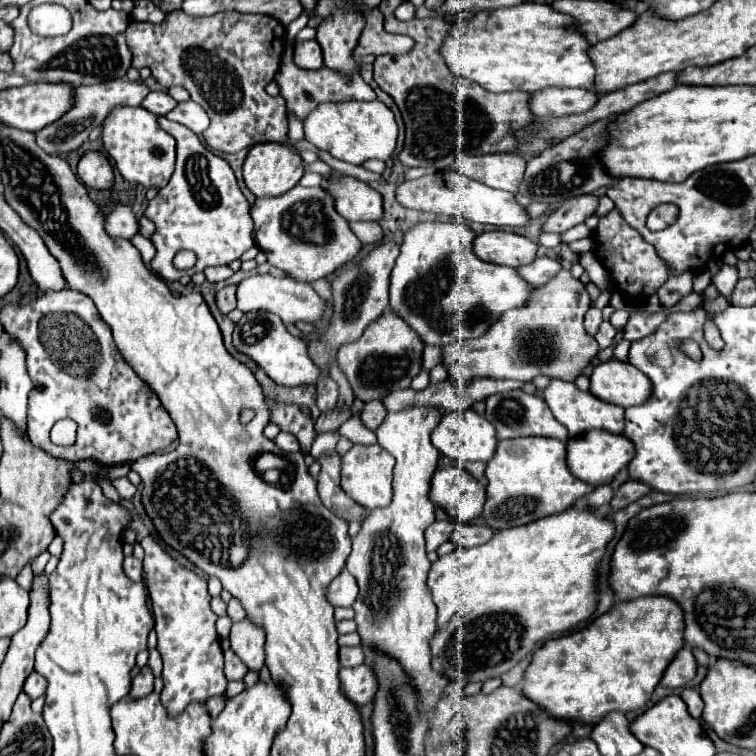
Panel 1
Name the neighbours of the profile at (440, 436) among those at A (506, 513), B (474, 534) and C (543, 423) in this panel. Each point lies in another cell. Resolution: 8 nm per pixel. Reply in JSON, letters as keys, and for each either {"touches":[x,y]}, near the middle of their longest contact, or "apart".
{"A":{"touches":[495,451]},"B":"apart","C":{"touches":[491,425]}}

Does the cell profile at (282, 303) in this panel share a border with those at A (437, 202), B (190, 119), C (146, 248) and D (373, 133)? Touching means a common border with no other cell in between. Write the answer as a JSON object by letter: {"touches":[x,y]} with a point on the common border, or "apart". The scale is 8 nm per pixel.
{"A":"apart","B":"apart","C":"apart","D":"apart"}

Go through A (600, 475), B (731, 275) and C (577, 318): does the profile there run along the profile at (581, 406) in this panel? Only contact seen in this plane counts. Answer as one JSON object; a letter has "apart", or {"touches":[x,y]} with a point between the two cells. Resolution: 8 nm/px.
{"A":{"touches":[599,429]},"B":"apart","C":{"touches":[562,380]}}

